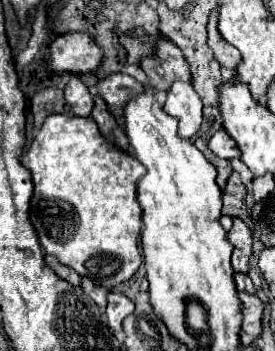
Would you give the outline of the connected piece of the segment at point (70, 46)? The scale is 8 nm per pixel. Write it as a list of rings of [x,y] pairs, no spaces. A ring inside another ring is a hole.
[[[69,33],[59,35],[49,45],[49,59],[47,71],[51,75],[61,75],[63,71],[73,75],[85,75],[97,69],[101,61],[99,47],[83,33]]]

